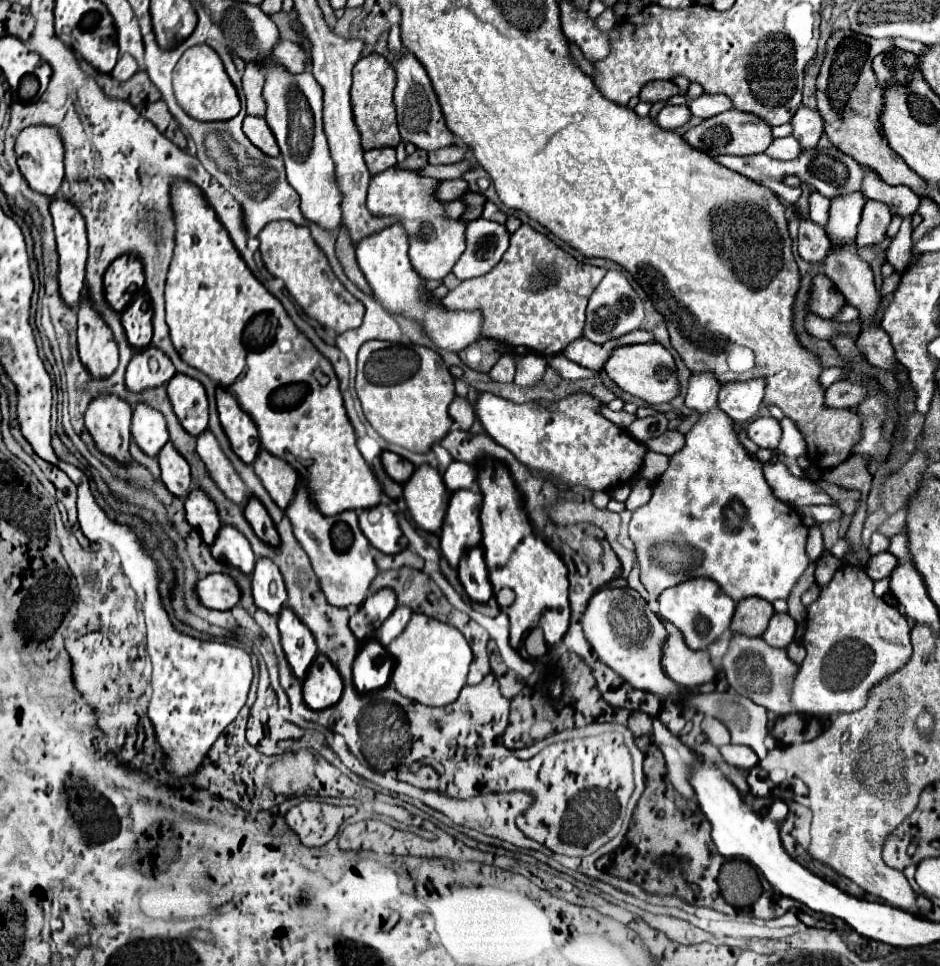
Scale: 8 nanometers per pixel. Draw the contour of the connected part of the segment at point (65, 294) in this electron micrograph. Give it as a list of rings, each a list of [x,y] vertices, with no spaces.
[[[56,197],[50,203],[50,213],[54,219],[54,233],[56,233],[56,247],[58,247],[58,289],[64,305],[70,309],[78,309],[82,301],[82,291],[84,291],[84,267],[86,267],[86,253],[88,253],[88,241],[86,241],[86,225],[76,211],[76,207],[62,199]]]

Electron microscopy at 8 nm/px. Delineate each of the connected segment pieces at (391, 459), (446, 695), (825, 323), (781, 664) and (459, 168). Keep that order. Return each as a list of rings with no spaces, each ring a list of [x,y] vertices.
[[[384,451],[380,457],[382,457],[382,465],[384,465],[386,473],[398,483],[404,483],[414,471],[414,465],[408,459],[404,459],[392,451]]]
[[[414,613],[402,635],[398,635],[398,639],[394,639],[386,649],[394,659],[394,669],[390,675],[392,685],[396,691],[400,691],[400,695],[416,703],[444,707],[454,703],[460,689],[466,685],[472,649],[464,635],[452,625],[440,623],[422,613]]]
[[[808,313],[808,315],[806,315],[804,329],[806,329],[810,335],[818,337],[818,339],[828,339],[830,335],[836,335],[836,333],[838,333],[838,323],[832,323],[832,321],[822,319],[822,317],[814,315],[814,313]]]
[[[732,635],[730,649],[722,659],[722,669],[726,673],[728,685],[738,695],[746,695],[754,703],[766,707],[776,715],[790,715],[796,709],[792,707],[792,683],[798,673],[798,665],[786,655],[784,649],[774,649],[764,643],[762,637],[746,637],[746,635]]]
[[[460,161],[456,165],[424,165],[420,169],[416,169],[418,175],[424,175],[424,177],[432,177],[432,179],[458,179],[464,171],[468,171],[468,163],[466,161]]]

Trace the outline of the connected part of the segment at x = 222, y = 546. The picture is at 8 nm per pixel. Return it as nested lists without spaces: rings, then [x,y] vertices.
[[[224,525],[214,541],[214,545],[210,547],[212,557],[216,561],[222,561],[226,565],[232,565],[236,569],[240,569],[244,575],[252,575],[256,559],[254,553],[250,549],[248,539],[244,539],[244,535],[240,535],[240,531],[236,531],[234,527]]]

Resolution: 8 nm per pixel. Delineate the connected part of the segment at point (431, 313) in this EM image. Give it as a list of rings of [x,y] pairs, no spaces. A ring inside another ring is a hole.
[[[398,223],[360,239],[356,245],[356,261],[362,269],[362,273],[366,275],[368,283],[374,291],[374,297],[390,313],[400,313],[404,317],[412,317],[414,321],[418,321],[424,327],[426,335],[438,347],[458,353],[458,351],[466,349],[468,345],[472,345],[474,341],[482,339],[482,335],[480,335],[482,315],[478,315],[476,311],[474,313],[448,311],[424,287],[424,279],[420,275],[416,275],[416,271],[412,269],[410,259],[408,259],[408,233],[404,233],[404,227],[400,227]]]

